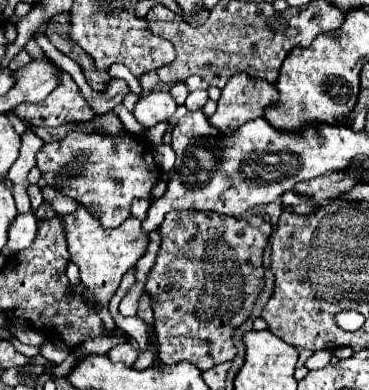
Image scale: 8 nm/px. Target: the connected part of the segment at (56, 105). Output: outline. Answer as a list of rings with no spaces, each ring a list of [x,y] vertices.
[[[64,70],[58,72],[58,86],[36,104],[18,104],[16,116],[32,126],[64,126],[76,122],[90,122],[96,114],[82,98],[76,82]]]

